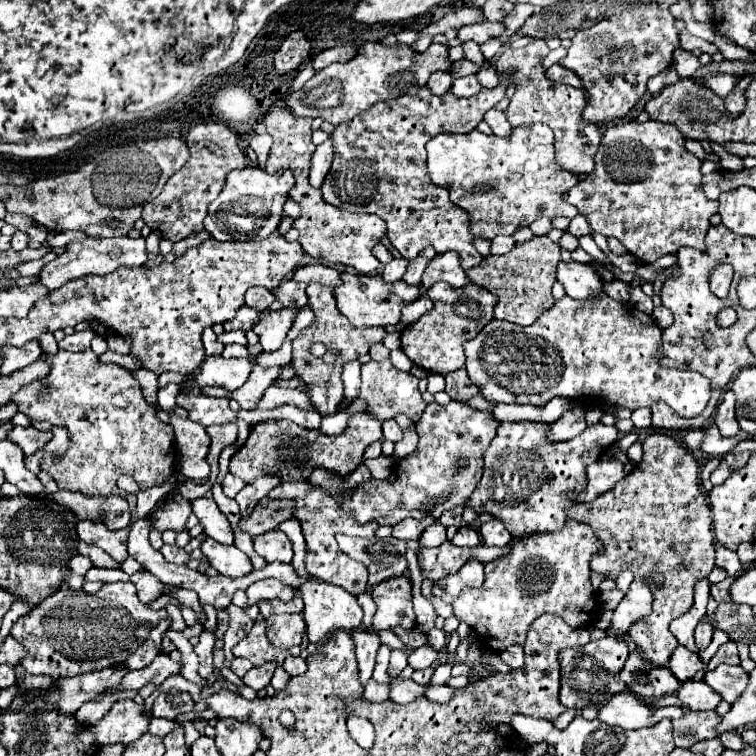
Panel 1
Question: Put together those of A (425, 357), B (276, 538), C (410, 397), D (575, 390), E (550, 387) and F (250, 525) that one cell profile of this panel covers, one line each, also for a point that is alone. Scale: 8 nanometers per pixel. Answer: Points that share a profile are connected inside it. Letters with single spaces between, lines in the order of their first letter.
A
B
C
D E
F

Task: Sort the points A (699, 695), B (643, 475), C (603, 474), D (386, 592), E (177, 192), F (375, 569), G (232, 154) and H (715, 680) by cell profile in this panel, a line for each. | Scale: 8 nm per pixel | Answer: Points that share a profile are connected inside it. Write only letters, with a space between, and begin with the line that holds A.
A
B
C
D
E G
F
H

